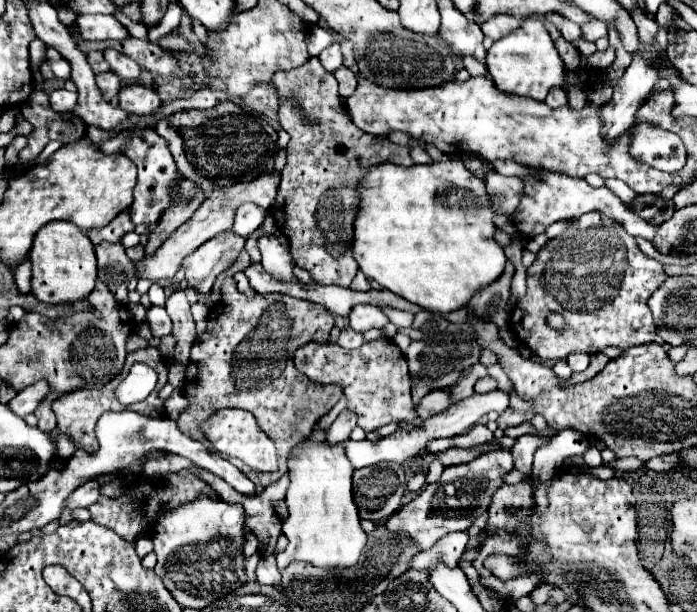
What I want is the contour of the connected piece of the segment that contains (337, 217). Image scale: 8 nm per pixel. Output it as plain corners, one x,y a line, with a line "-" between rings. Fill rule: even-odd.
310,59
308,63
298,67
298,71
278,71
272,83
278,87
278,93
282,95
282,107
278,113
280,125
291,139
288,143
288,151
286,151
288,153
286,167
282,171
278,197
276,197
276,203
270,207
270,215
274,215
276,225
280,225
278,227
280,233
288,239
290,253
298,267
306,269
312,275
312,279
320,285
350,287
358,271
358,263
354,263
354,257
352,257
352,239
354,239
352,221
358,207
358,195
356,195
358,179
366,173
368,167
378,165
382,161
392,161
396,165
410,167
412,159
408,155
408,145
396,145
396,143
390,143
386,137
376,137
358,129
350,121
350,115
340,101
338,83
334,75
328,73
320,65
318,59
-
292,95
300,101
304,115
316,123
302,123
302,115
294,111
294,105
290,101

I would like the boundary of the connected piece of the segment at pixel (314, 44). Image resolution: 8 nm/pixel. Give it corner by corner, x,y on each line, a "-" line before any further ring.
312,27
308,33
308,53
312,57
318,57
320,51
324,47
328,47
328,43
334,41
334,33
330,29
320,29
320,27

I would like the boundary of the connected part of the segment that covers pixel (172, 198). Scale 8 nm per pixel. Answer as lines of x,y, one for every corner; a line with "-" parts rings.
134,129
130,139
122,145
124,153
138,167
138,183
134,187
134,201
130,205
130,217
134,225
154,227
162,213
172,205
188,205
192,197
186,197
178,191
178,169
168,149
166,139
162,139
154,129

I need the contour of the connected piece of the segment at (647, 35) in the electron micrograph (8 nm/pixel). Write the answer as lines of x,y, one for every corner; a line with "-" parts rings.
638,5
630,11
636,27
638,27
638,35
642,39
642,43
654,43
654,37
658,33
658,25
654,23
654,19
650,19

